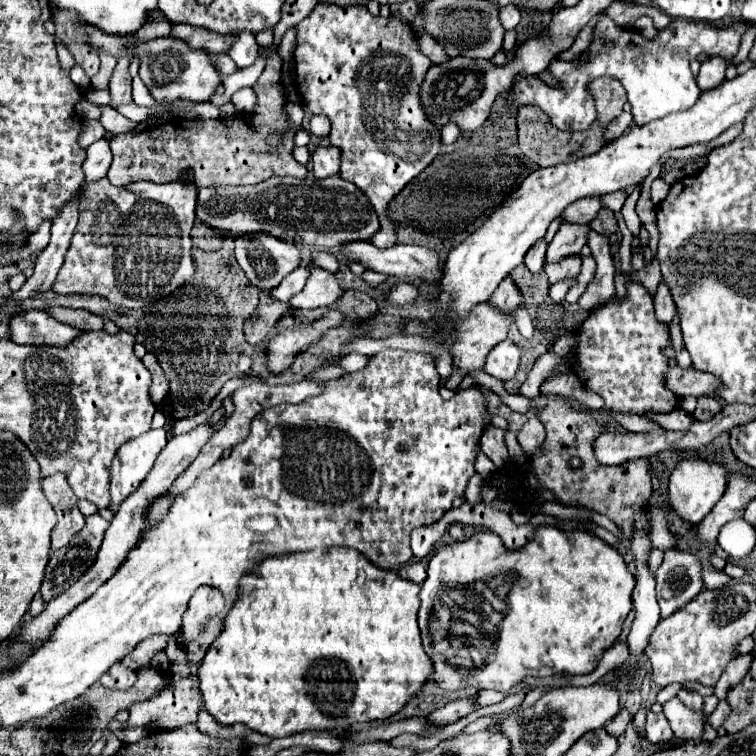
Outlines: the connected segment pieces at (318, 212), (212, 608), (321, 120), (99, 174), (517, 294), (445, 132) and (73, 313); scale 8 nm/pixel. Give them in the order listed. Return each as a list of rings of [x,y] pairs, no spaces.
[[[330,176],[324,180],[316,178],[268,178],[260,184],[254,186],[226,186],[226,188],[200,188],[198,190],[198,206],[196,206],[196,216],[200,222],[238,236],[238,234],[252,234],[252,232],[266,232],[282,240],[290,242],[302,242],[302,244],[312,244],[318,248],[332,248],[334,244],[340,242],[350,242],[350,240],[368,240],[376,234],[380,228],[378,224],[378,214],[372,208],[372,204],[366,200],[364,192],[356,188],[356,184],[342,180],[340,176]]]
[[[208,586],[198,588],[182,618],[182,642],[196,640],[204,622],[210,616],[222,612],[224,606],[226,606],[226,600],[218,588],[208,588]]]
[[[312,116],[312,120],[310,120],[310,134],[318,136],[318,138],[324,138],[324,136],[328,136],[328,132],[330,132],[328,118],[324,118],[324,116]]]
[[[108,138],[96,140],[92,146],[86,148],[86,160],[84,160],[84,184],[102,180],[110,168],[112,152],[108,148]]]
[[[506,276],[506,280],[500,282],[500,286],[496,288],[496,292],[492,294],[490,304],[494,304],[496,308],[508,312],[508,310],[514,310],[522,302],[522,298],[524,296],[522,296],[520,288],[516,286],[516,282],[510,276]]]
[[[448,124],[448,126],[442,128],[442,138],[440,140],[442,140],[444,146],[448,146],[448,144],[454,144],[458,136],[460,136],[460,130],[454,124]]]
[[[50,308],[48,314],[64,324],[70,324],[78,330],[84,330],[84,332],[90,332],[90,330],[102,330],[102,318],[88,312],[88,310],[74,310],[74,308]]]

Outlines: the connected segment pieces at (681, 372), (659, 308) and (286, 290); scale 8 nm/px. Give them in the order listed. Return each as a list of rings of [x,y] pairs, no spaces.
[[[672,366],[666,372],[666,386],[676,396],[716,396],[720,390],[720,382],[716,376],[708,376],[708,372],[696,372],[694,368]]]
[[[664,280],[658,284],[656,296],[654,296],[654,308],[656,308],[658,320],[662,320],[662,322],[670,322],[672,320],[676,306],[674,306],[670,288],[668,288],[668,284],[664,284]]]
[[[300,266],[296,268],[292,274],[288,274],[276,288],[270,290],[270,298],[278,300],[278,302],[288,302],[292,296],[296,296],[298,292],[302,292],[306,278],[308,278],[308,266]]]

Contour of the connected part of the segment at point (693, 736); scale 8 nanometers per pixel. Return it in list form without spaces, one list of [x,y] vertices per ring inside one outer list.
[[[672,698],[664,704],[664,716],[668,718],[674,736],[680,740],[698,740],[702,736],[704,716],[684,706],[680,698]]]

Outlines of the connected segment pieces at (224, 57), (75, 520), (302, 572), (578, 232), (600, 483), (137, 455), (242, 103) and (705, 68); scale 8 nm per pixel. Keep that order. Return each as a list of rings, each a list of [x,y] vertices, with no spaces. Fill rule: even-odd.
[[[214,54],[214,64],[218,66],[218,70],[222,72],[222,74],[234,74],[234,72],[238,72],[240,68],[236,68],[236,64],[234,64],[234,60],[228,56],[228,54]]]
[[[52,474],[42,480],[44,494],[48,502],[56,508],[58,524],[52,530],[52,550],[68,546],[72,536],[80,532],[86,516],[78,508],[78,496],[72,492],[68,478],[64,474]]]
[[[333,547],[328,550],[308,550],[308,552],[292,552],[284,556],[268,556],[256,564],[252,572],[246,572],[238,586],[238,598],[230,606],[224,616],[224,626],[220,636],[210,644],[204,660],[198,668],[200,692],[204,696],[204,708],[224,726],[232,726],[236,722],[246,724],[248,728],[268,734],[270,738],[282,738],[294,732],[304,730],[332,730],[332,728],[348,728],[358,722],[380,720],[396,714],[416,692],[420,692],[422,684],[430,680],[432,660],[422,648],[420,628],[416,622],[420,608],[420,584],[400,578],[396,572],[388,572],[384,568],[376,568],[370,560],[356,549]]]
[[[564,224],[558,228],[554,240],[548,244],[546,260],[556,262],[564,256],[578,254],[582,246],[588,242],[588,232],[590,224]]]
[[[550,400],[538,414],[540,422],[546,428],[546,442],[542,446],[542,452],[530,458],[534,464],[534,474],[538,480],[552,490],[562,504],[576,506],[582,504],[594,512],[600,512],[608,516],[618,528],[624,540],[630,540],[632,536],[632,522],[634,512],[642,504],[650,500],[650,472],[646,460],[630,460],[620,466],[604,466],[600,464],[592,454],[592,442],[594,438],[604,430],[588,412],[574,410],[564,400]],[[572,456],[582,458],[580,468],[572,468],[568,460]]]
[[[158,428],[148,430],[144,436],[128,440],[128,444],[120,446],[114,458],[114,466],[110,470],[112,472],[110,506],[114,510],[144,482],[144,476],[148,476],[148,472],[152,470],[152,464],[156,462],[156,456],[164,448],[166,440],[168,440],[166,432]]]
[[[246,87],[237,91],[231,97],[231,101],[239,113],[252,113],[256,105],[257,97],[251,87]]]
[[[710,58],[706,62],[702,62],[700,74],[696,76],[696,84],[702,92],[718,88],[724,82],[724,70],[726,70],[726,62],[722,58]]]

